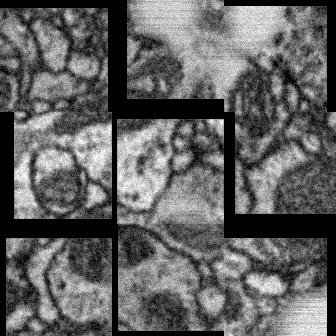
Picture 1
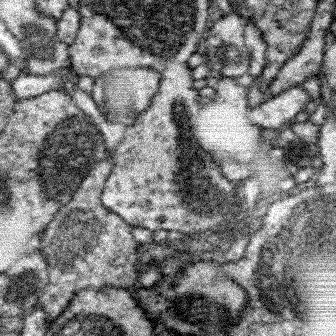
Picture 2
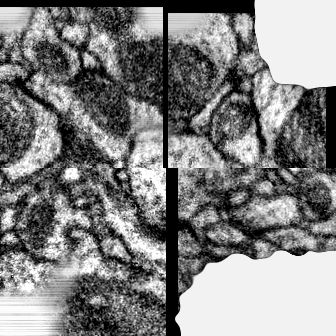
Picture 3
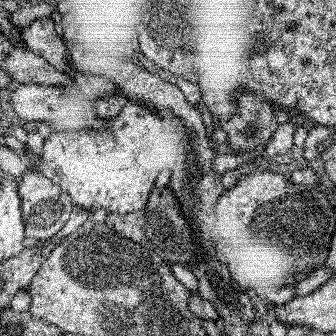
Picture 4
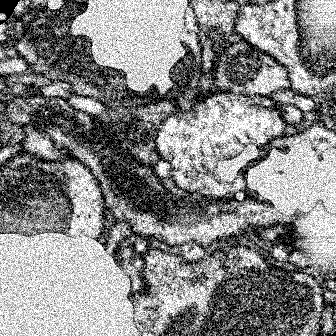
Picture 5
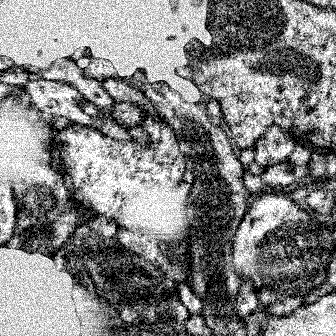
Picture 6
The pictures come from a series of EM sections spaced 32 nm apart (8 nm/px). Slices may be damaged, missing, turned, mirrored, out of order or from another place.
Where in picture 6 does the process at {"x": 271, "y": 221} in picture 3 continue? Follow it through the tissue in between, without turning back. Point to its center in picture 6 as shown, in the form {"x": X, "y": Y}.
{"x": 53, "y": 97}

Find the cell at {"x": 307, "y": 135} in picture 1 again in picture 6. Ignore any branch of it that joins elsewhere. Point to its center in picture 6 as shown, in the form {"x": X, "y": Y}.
{"x": 321, "y": 202}

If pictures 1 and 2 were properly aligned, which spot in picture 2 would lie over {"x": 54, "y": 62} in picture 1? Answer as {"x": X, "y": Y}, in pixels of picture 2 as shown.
{"x": 257, "y": 112}

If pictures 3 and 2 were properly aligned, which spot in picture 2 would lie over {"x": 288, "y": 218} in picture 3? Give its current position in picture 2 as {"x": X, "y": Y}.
{"x": 236, "y": 86}

